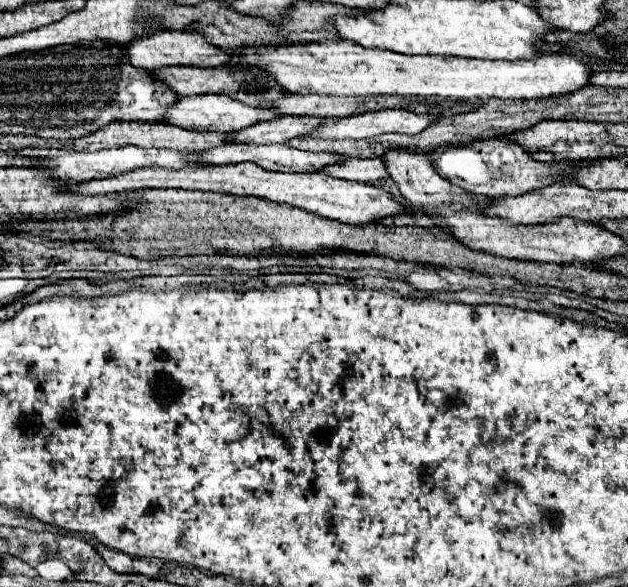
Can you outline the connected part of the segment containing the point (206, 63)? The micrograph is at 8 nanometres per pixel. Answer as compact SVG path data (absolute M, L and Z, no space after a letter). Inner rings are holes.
M161 31L161 33L153 33L151 37L141 37L139 41L131 41L131 45L127 47L127 55L131 65L145 69L145 71L155 71L161 67L169 67L169 65L189 65L189 67L221 67L227 65L227 61L231 59L227 51L209 45L203 35L199 33L175 33L175 31Z

